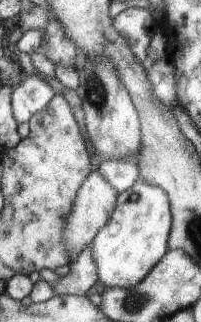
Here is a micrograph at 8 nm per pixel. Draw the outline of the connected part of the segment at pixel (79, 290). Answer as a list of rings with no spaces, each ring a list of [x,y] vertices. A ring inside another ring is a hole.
[[[91,241],[88,242],[70,263],[70,270],[65,277],[61,277],[49,285],[53,295],[84,296],[86,291],[96,283],[96,266],[91,256]]]

